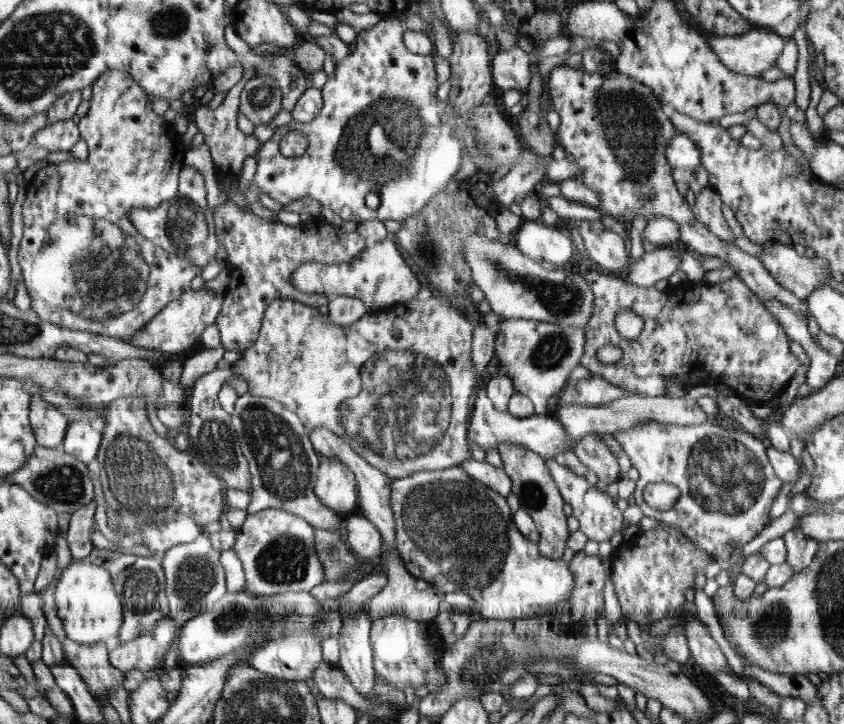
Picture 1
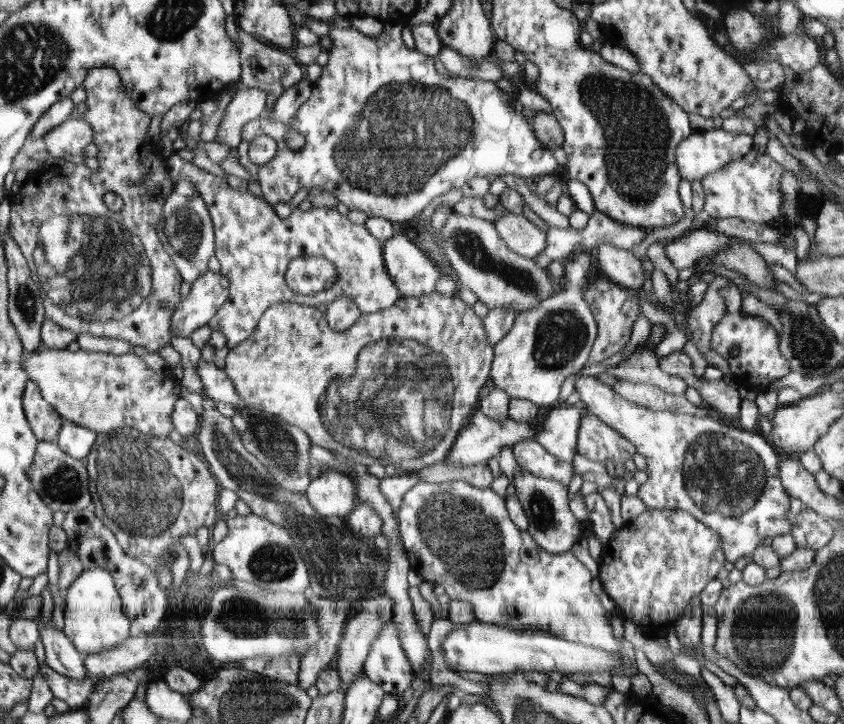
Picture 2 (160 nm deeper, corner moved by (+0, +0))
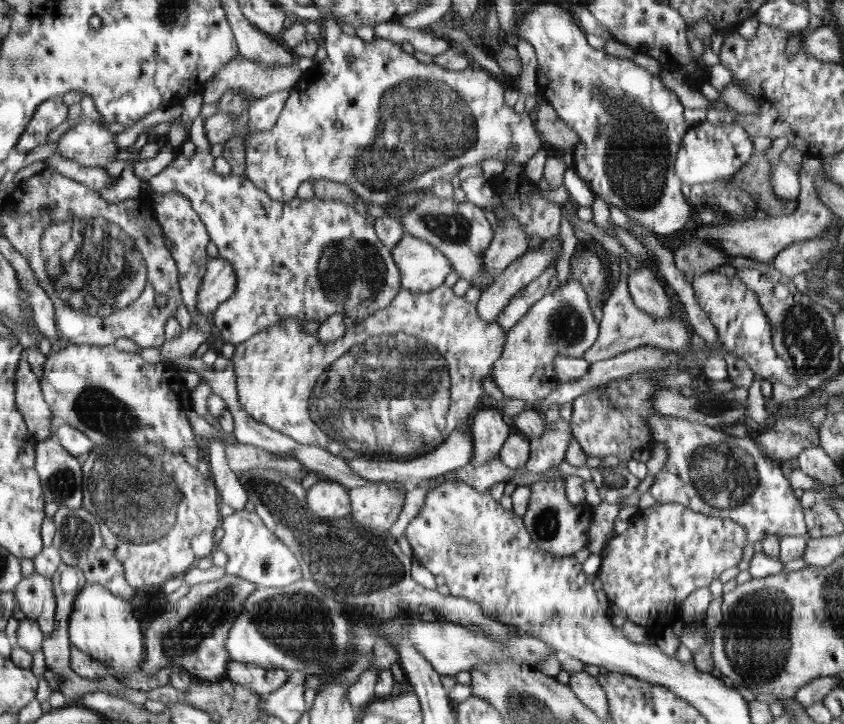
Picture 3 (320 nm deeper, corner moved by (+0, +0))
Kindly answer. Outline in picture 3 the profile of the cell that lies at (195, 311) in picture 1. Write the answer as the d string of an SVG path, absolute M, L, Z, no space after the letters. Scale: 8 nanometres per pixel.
M220 256L212 257L208 262L208 270L198 291L198 312L209 318L216 308L226 302L236 289L236 273L232 263Z

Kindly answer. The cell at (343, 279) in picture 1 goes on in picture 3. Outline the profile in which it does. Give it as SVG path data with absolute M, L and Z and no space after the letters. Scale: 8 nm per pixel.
M403 235L393 250L401 273L401 289L412 293L439 288L453 271L452 261L429 242Z

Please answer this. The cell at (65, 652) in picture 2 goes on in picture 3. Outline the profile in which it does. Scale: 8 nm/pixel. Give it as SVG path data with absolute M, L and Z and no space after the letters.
M36 571L22 579L13 590L16 609L22 610L27 619L36 621L49 639L55 627L57 607L53 581Z

